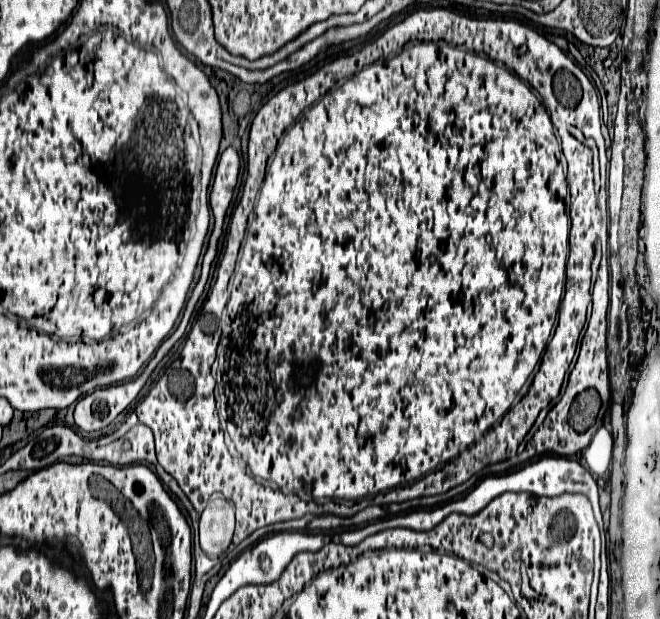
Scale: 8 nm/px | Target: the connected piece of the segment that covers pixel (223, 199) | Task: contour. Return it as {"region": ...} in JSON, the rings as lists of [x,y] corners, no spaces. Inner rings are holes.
{"region":[[[230,146],[220,154],[218,160],[218,168],[214,174],[214,182],[212,182],[212,190],[210,190],[210,208],[214,212],[216,218],[216,226],[214,226],[214,234],[218,234],[222,230],[222,222],[226,216],[226,210],[232,202],[232,194],[234,194],[234,186],[238,180],[238,172],[240,172],[240,156],[238,152]]]}

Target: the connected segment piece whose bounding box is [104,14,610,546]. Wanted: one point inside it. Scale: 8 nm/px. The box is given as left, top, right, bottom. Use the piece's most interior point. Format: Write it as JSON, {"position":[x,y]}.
{"position":[409,237]}

